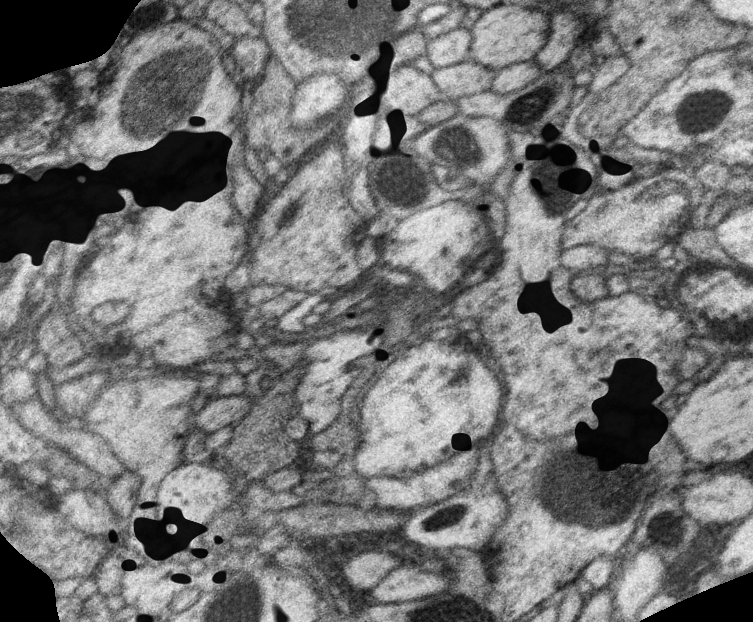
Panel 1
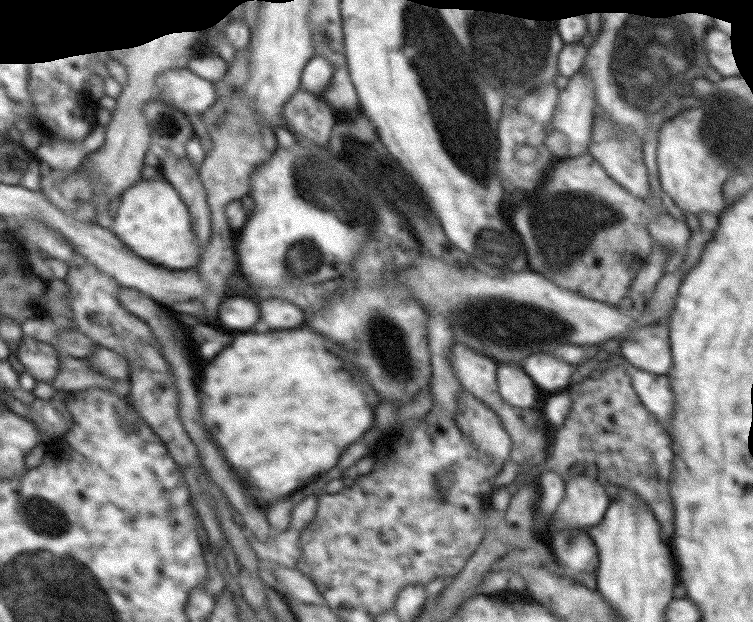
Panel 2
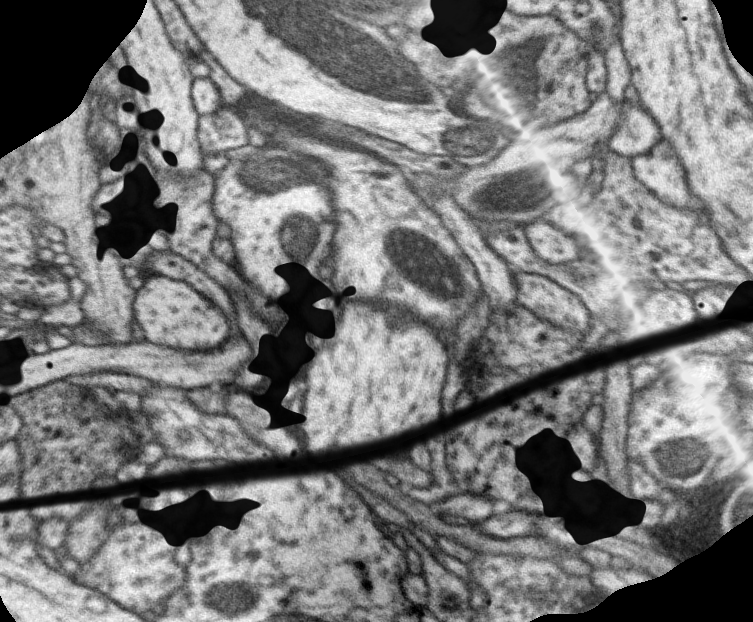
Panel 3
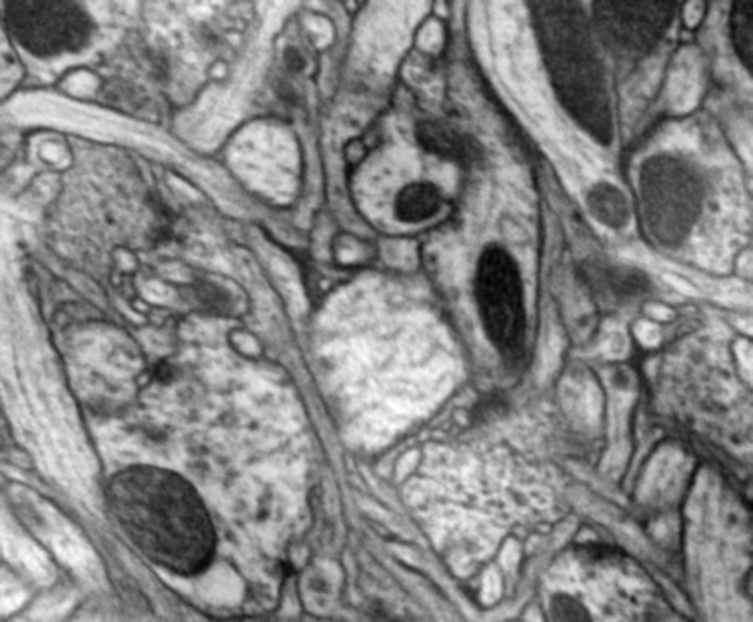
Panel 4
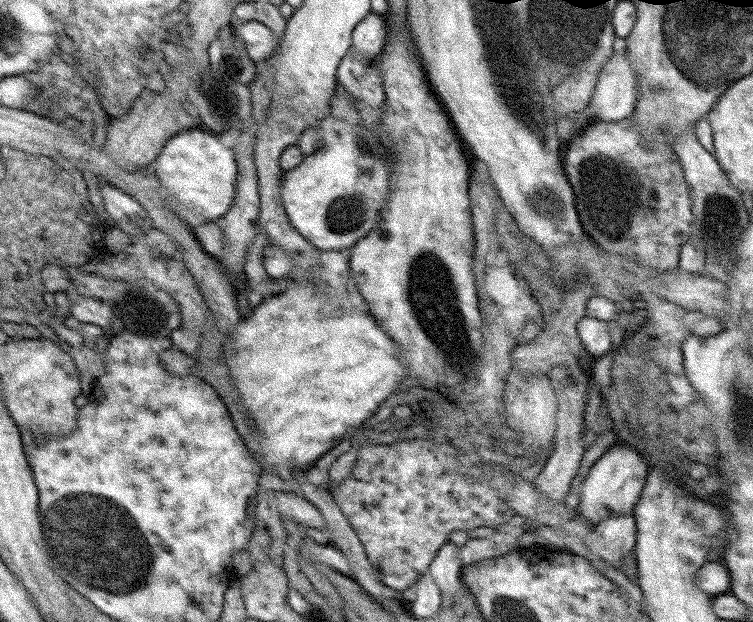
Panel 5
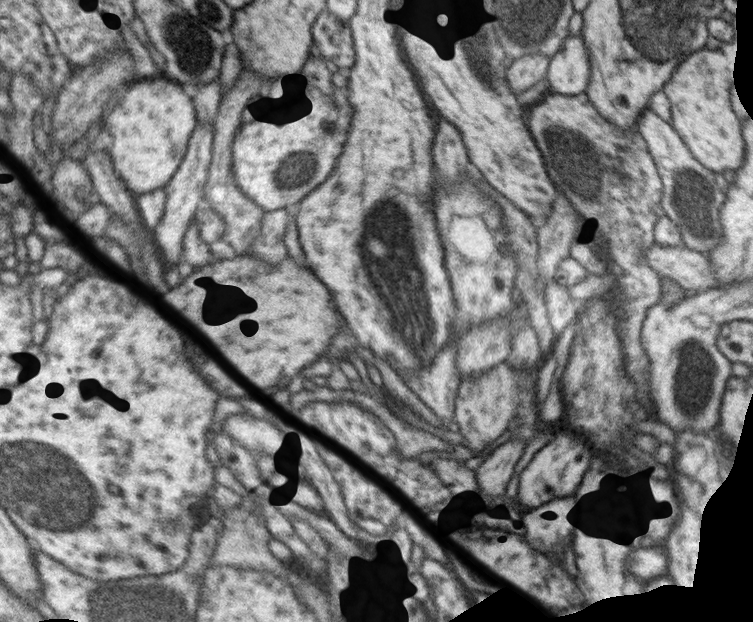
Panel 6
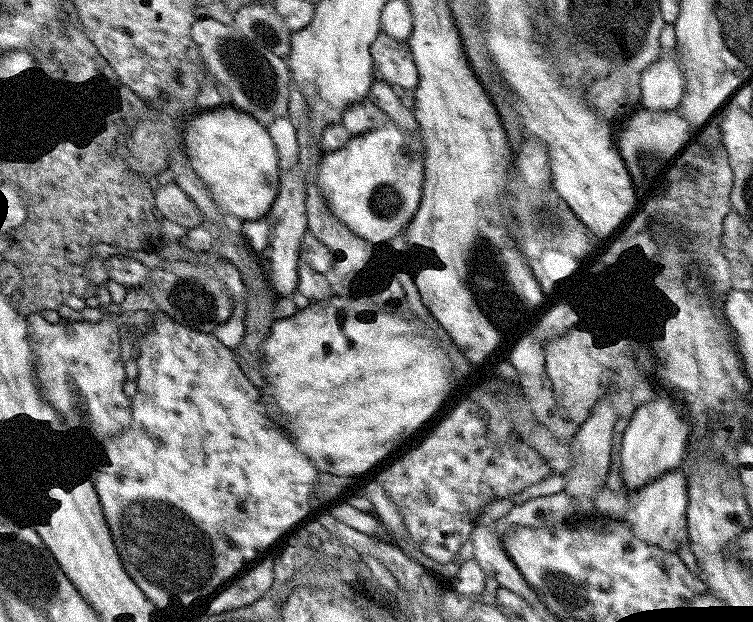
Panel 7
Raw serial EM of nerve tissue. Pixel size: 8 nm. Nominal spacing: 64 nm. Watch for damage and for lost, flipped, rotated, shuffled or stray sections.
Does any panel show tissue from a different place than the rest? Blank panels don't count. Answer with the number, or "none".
1

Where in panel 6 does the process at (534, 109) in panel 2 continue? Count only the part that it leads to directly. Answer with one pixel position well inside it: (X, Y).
(526, 72)

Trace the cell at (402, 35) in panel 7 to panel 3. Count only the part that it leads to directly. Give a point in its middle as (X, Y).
(206, 97)

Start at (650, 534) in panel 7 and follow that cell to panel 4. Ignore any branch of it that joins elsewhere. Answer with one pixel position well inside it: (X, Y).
(665, 530)

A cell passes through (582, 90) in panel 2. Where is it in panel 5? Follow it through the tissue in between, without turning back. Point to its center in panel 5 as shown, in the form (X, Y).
(615, 90)

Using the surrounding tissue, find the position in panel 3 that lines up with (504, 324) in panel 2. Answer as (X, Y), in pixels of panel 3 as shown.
(512, 194)

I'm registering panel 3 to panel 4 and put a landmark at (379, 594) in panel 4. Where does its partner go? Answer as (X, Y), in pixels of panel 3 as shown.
(501, 577)

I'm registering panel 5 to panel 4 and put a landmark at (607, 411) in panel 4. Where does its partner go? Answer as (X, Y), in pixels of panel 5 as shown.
(557, 413)

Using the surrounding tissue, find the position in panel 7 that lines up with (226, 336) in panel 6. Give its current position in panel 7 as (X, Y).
(349, 381)

